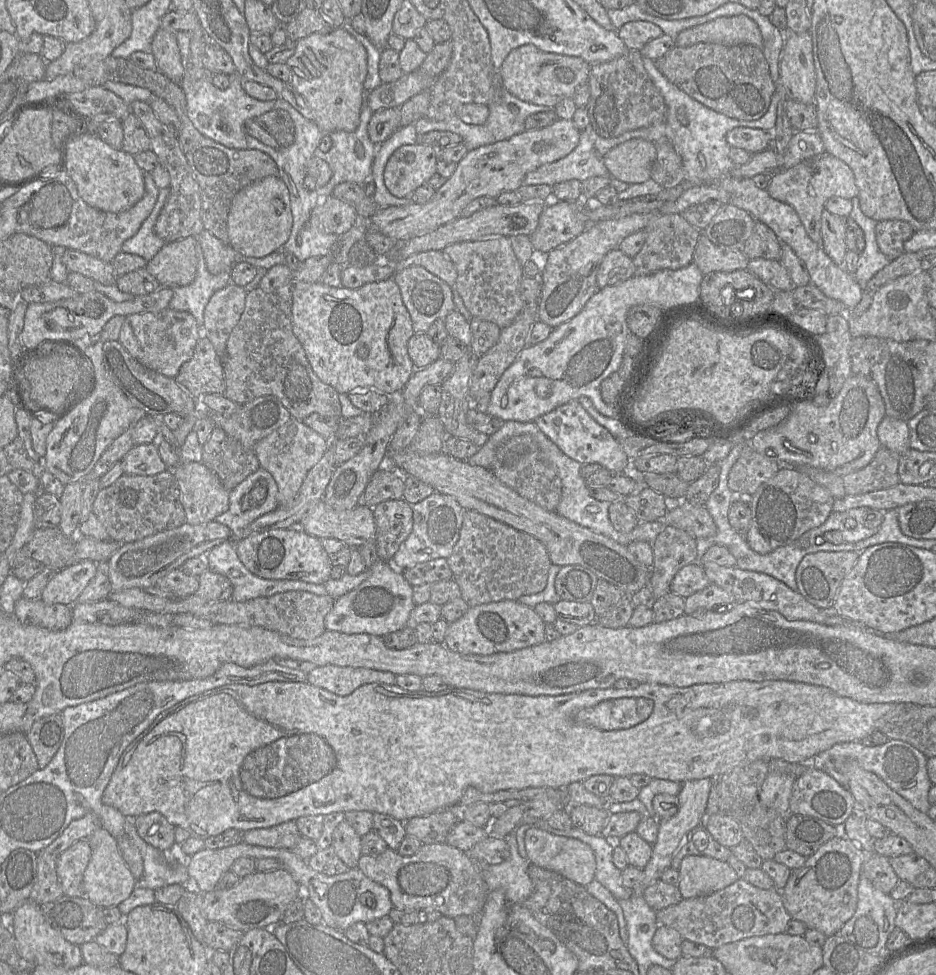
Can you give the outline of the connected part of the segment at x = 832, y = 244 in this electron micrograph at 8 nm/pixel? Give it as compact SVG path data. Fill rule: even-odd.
M824 209L821 217L822 248L837 265L844 265L848 251L843 218Z

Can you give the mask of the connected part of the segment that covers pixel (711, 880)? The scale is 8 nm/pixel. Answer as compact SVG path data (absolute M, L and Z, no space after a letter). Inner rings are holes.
M690 855L681 862L678 889L683 899L689 899L722 890L738 879L726 861Z

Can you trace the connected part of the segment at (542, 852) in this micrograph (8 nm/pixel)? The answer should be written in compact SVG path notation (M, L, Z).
M531 827L526 831L524 842L529 864L557 872L582 886L588 885L595 879L595 854L592 848L584 842L574 838L556 836L537 827Z

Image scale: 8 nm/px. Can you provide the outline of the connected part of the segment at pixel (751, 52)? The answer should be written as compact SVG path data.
M698 43L688 47L675 46L655 61L658 70L675 86L708 108L739 120L758 120L768 111L776 91L769 64L762 48L750 44L723 45Z

